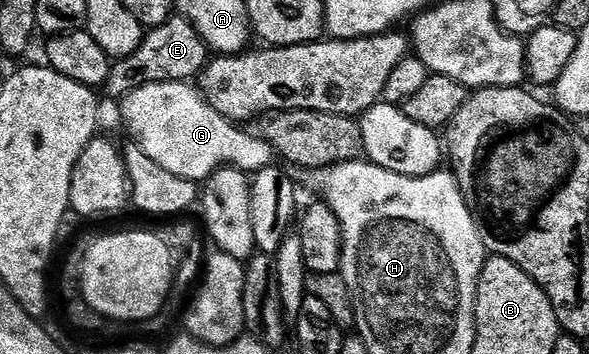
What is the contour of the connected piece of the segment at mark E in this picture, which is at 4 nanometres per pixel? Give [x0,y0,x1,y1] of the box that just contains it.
[105,16,209,100]

